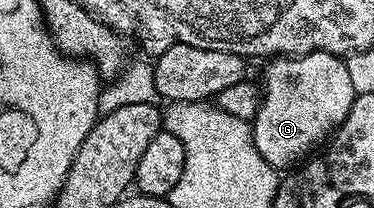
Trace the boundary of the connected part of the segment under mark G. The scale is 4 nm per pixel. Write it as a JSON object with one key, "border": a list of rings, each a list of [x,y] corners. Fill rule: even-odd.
{"border":[[[304,53],[301,57],[280,55],[269,60],[267,65],[268,70],[264,73],[264,85],[262,81],[260,110],[250,122],[252,142],[258,155],[262,155],[262,159],[266,159],[266,163],[270,163],[272,169],[288,171],[299,166],[313,150],[323,146],[340,128],[350,107],[356,102],[357,94],[353,84],[350,83],[350,74],[345,58],[334,53]]]}

